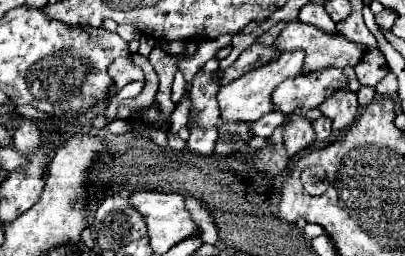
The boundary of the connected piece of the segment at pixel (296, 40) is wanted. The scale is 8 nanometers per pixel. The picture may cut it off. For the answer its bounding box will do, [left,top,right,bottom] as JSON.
[274,22,370,74]

